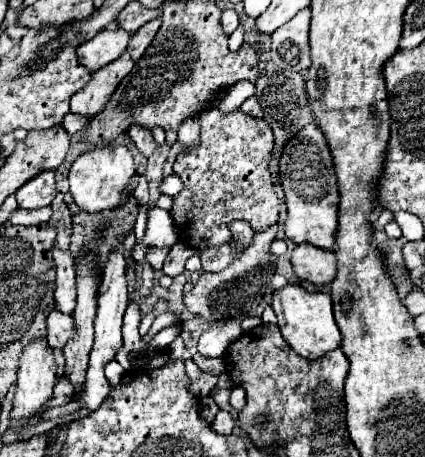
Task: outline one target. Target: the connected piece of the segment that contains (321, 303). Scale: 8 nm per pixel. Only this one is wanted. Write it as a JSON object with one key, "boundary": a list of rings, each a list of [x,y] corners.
{"boundary":[[[285,284],[281,290],[273,292],[273,310],[277,314],[279,330],[285,342],[303,358],[317,360],[327,352],[341,346],[341,332],[333,318],[331,294],[327,292],[307,292],[297,284]]]}

